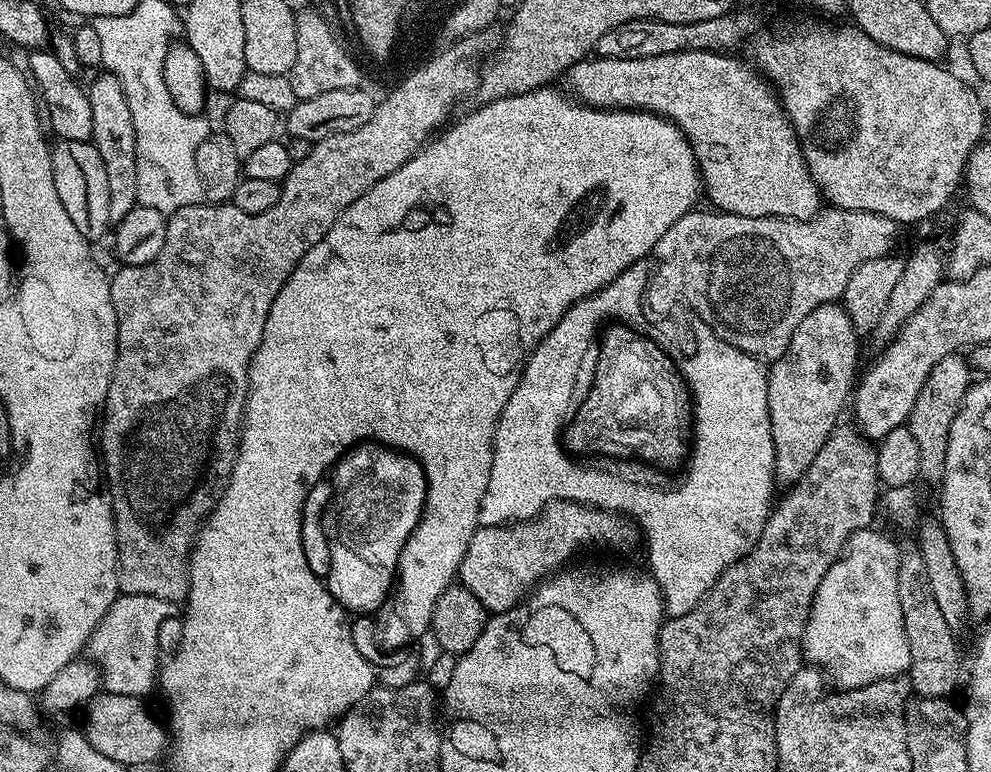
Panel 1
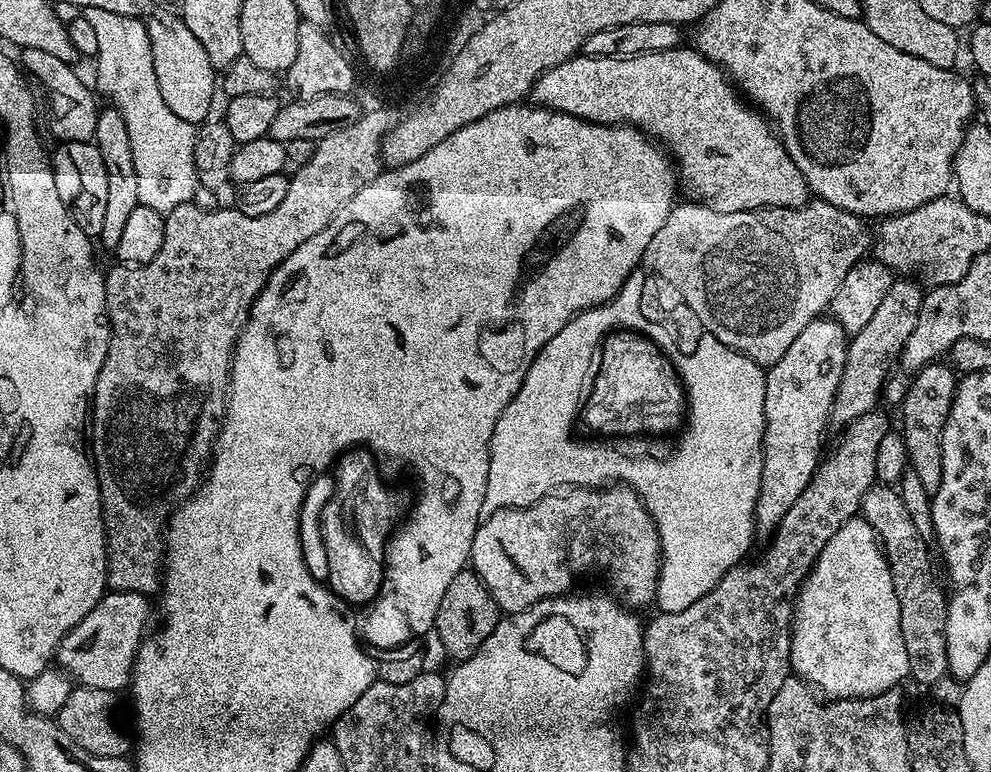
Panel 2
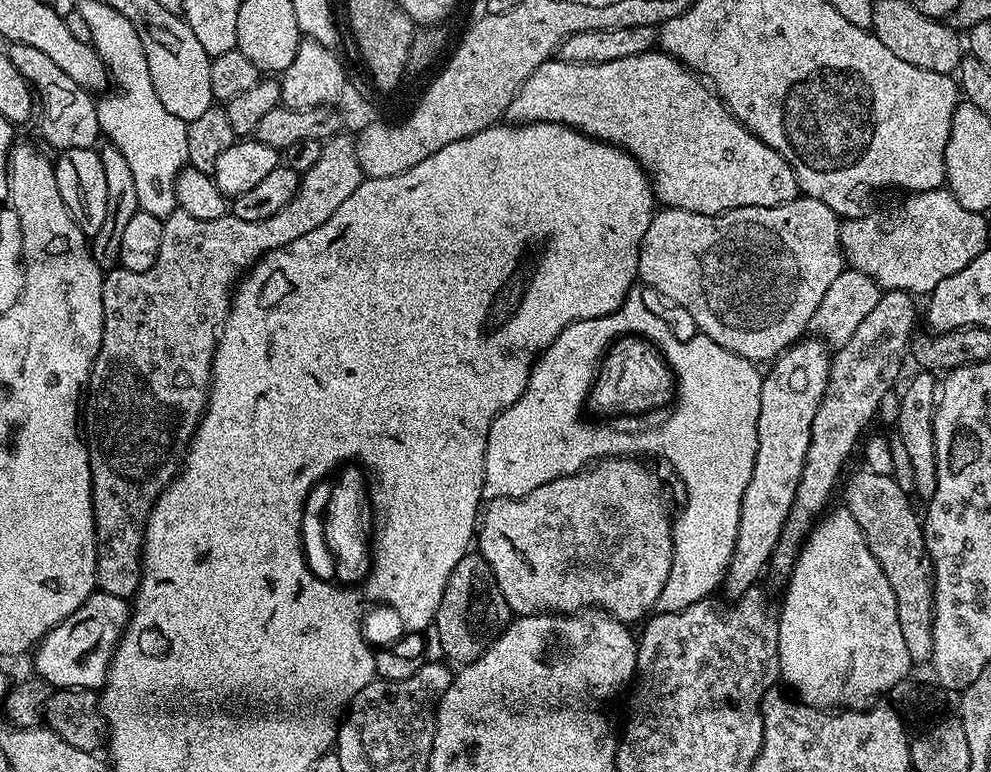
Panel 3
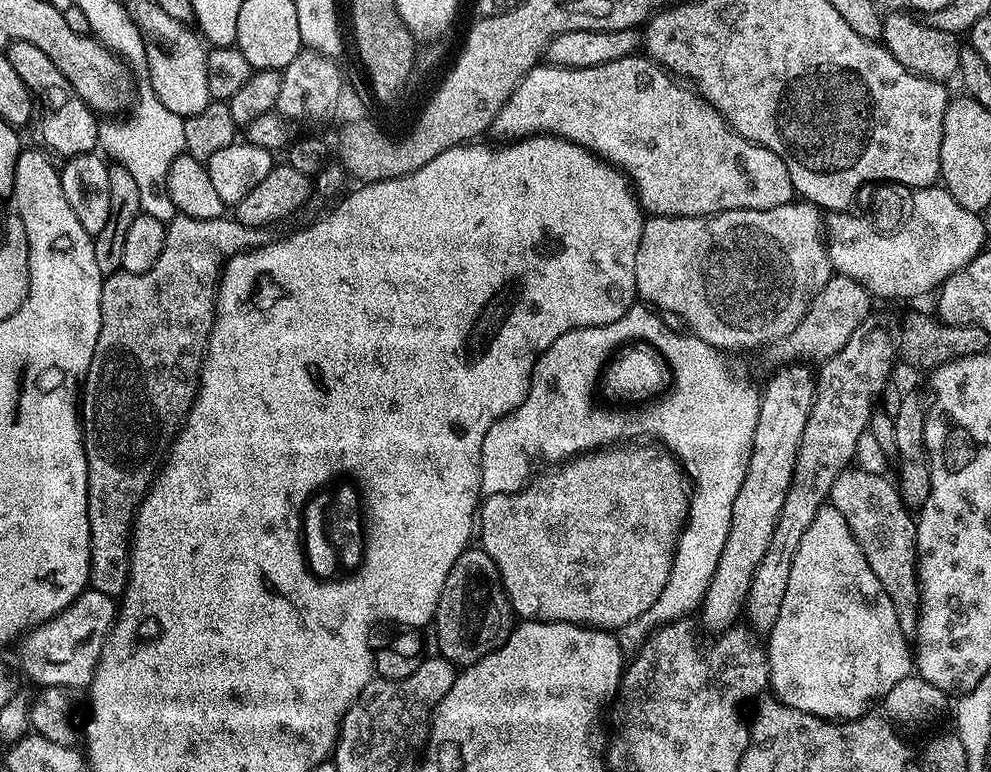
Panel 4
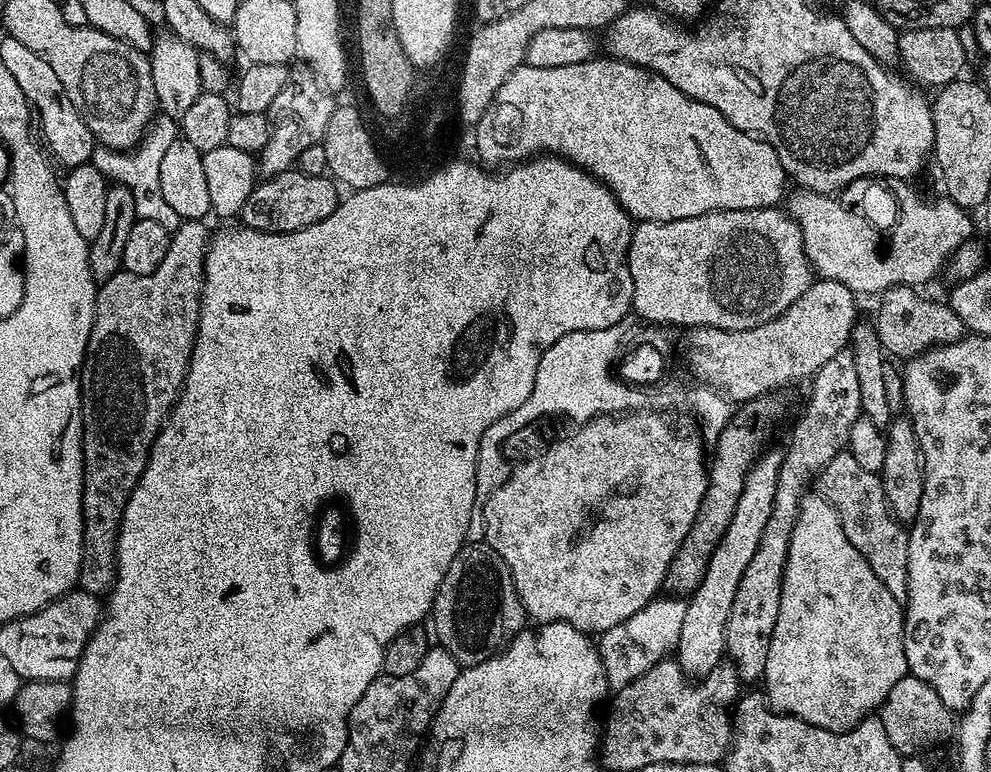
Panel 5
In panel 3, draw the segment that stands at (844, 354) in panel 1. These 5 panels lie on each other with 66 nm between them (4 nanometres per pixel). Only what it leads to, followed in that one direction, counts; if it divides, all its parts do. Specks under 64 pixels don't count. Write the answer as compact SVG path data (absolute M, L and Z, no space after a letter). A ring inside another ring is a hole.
M804 338L776 357L769 372L763 373L760 381L760 413L758 414L758 450L754 458L754 474L746 484L746 494L742 494L742 508L738 514L738 538L734 542L734 554L724 572L722 592L731 598L739 598L753 591L756 579L768 568L778 534L794 504L794 494L802 478L802 466L806 466L806 450L810 450L810 426L814 426L814 414L824 397L826 382L830 374L832 356L829 349L819 339Z

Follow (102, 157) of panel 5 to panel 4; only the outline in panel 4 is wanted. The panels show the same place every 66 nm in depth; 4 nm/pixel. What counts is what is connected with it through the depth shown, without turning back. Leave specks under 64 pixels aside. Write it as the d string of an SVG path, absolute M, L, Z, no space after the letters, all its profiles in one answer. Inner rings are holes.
M150 86L139 89L138 99L131 109L130 115L124 122L104 122L98 127L96 143L99 151L109 161L125 168L134 178L138 186L138 198L143 215L153 216L162 221L170 221L178 215L170 196L167 194L167 171L181 153L184 146L184 122L185 117L166 110L162 102L154 94Z

